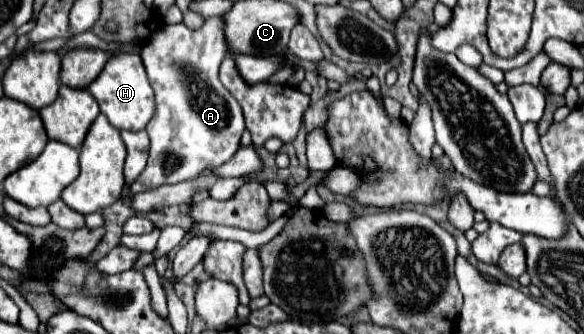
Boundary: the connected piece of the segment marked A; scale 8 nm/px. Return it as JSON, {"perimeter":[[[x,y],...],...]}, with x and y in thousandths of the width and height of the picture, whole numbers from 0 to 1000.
{"perimeter":[[[353,54],[342,90],[325,90],[313,66],[274,78],[257,120],[240,144],[240,174],[250,198],[253,240],[267,281],[267,341],[250,377],[257,407],[257,473],[243,527],[223,551],[223,575],[236,581],[247,569],[271,563],[277,551],[305,551],[339,527],[353,503],[370,503],[394,479],[411,443],[411,407],[418,395],[418,347],[404,293],[373,240],[373,204],[387,168],[384,54]]]}

